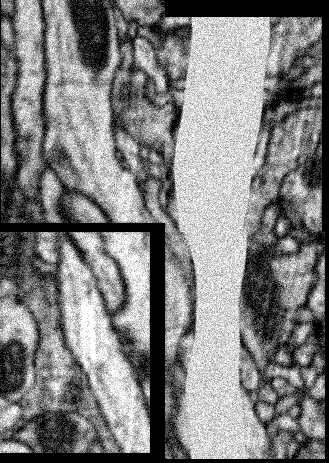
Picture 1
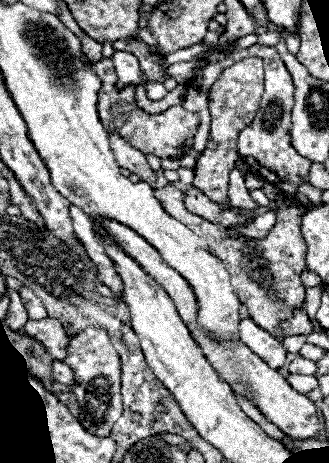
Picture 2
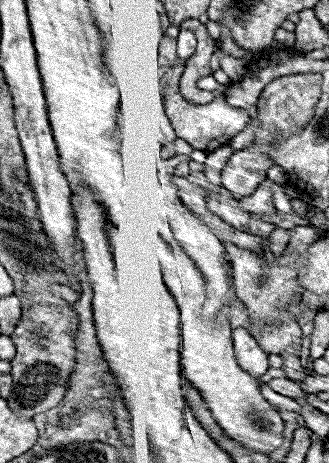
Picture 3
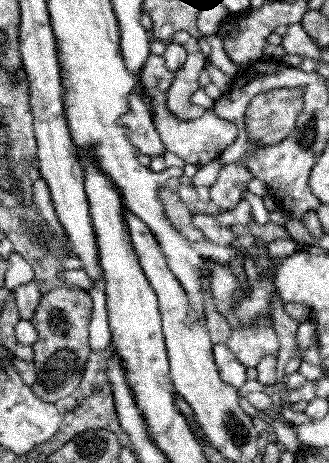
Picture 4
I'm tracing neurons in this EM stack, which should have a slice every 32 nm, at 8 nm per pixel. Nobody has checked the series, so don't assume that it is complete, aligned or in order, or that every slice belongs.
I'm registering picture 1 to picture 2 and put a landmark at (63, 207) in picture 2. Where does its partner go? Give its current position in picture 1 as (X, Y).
(40, 170)

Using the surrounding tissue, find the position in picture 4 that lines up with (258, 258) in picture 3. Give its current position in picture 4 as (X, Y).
(238, 272)

